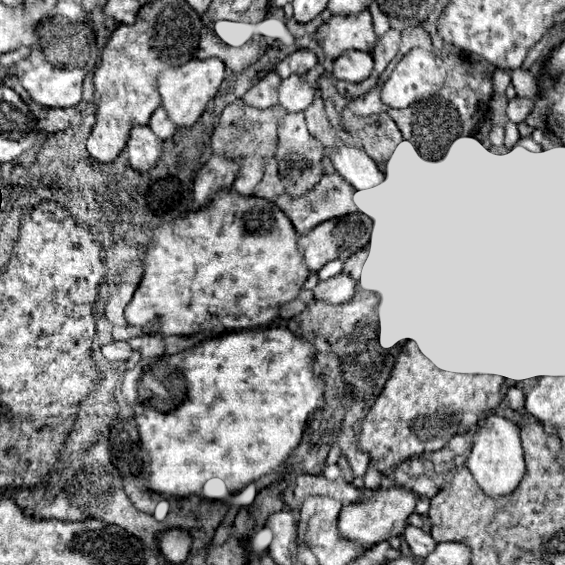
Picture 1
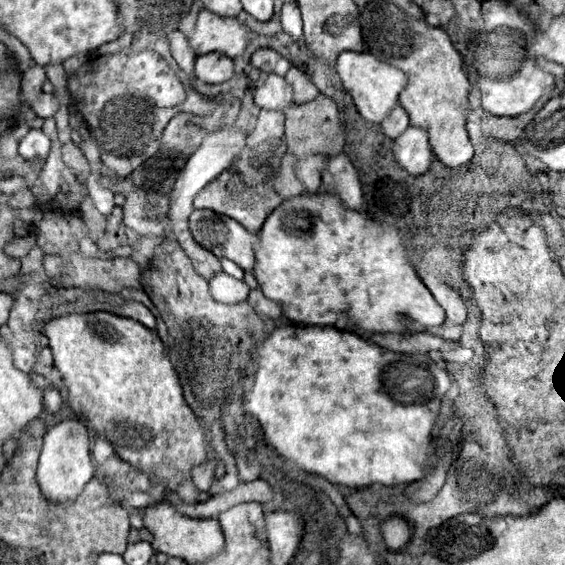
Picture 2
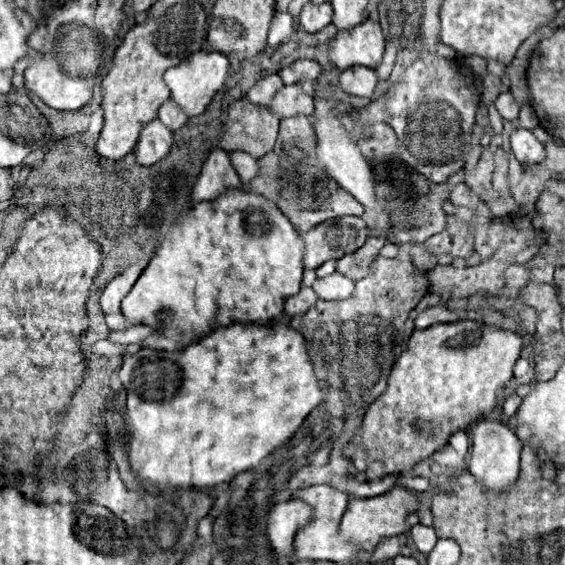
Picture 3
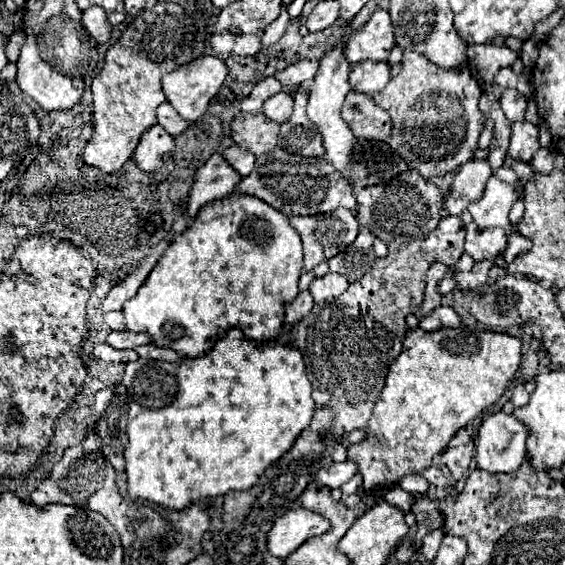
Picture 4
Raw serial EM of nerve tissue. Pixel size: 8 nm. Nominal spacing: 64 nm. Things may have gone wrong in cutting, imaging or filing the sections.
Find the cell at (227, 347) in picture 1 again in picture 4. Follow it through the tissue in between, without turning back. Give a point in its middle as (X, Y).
(211, 425)

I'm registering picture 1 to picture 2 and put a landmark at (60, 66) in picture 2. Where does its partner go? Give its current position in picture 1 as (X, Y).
(497, 69)

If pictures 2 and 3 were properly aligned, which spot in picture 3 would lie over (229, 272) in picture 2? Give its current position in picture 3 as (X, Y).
(330, 271)

